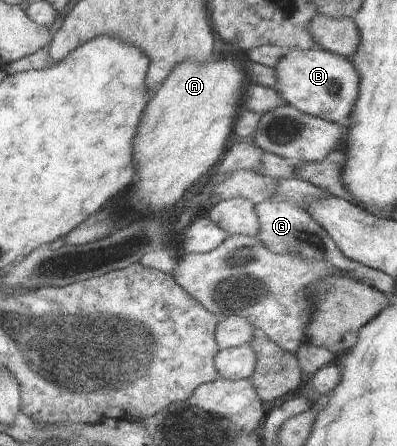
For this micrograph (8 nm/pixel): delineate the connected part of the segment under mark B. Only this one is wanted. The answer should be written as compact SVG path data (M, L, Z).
M318 47L309 50L294 48L277 61L274 69L275 89L286 105L344 127L351 122L349 117L358 97L359 77L350 60Z

